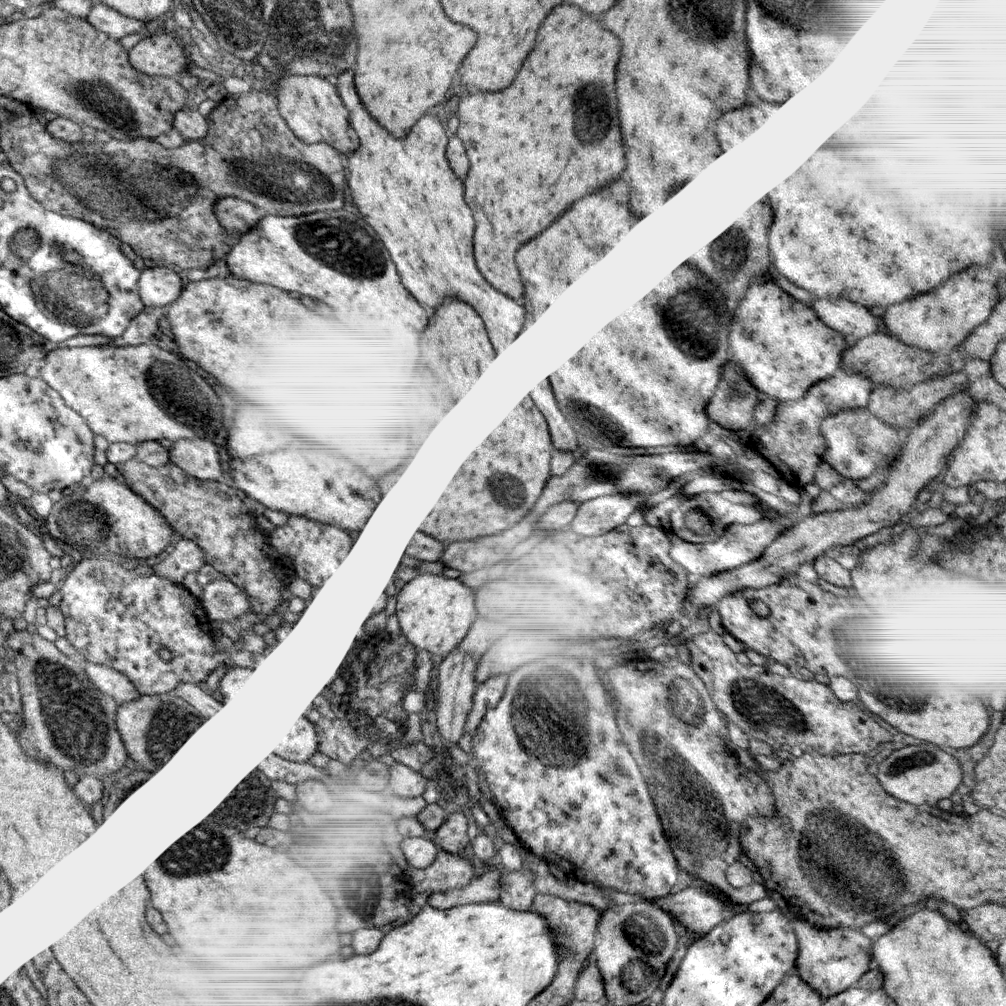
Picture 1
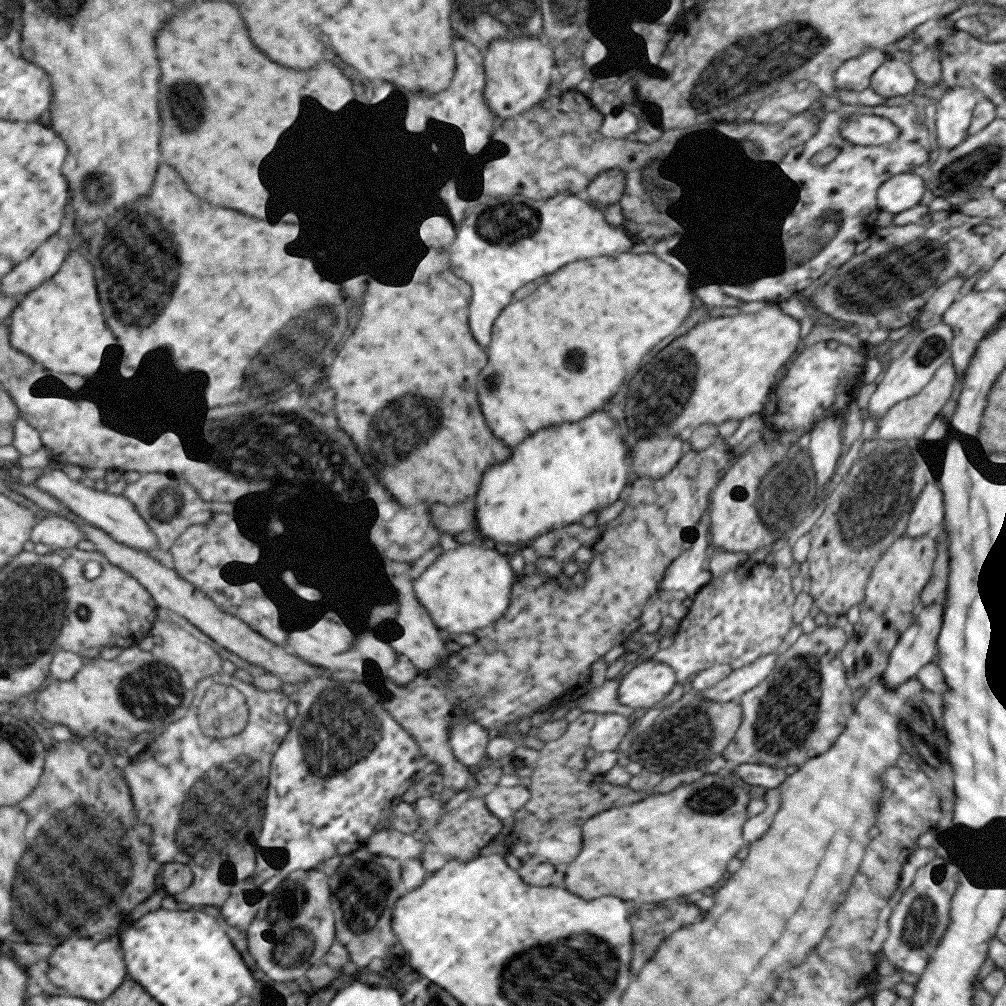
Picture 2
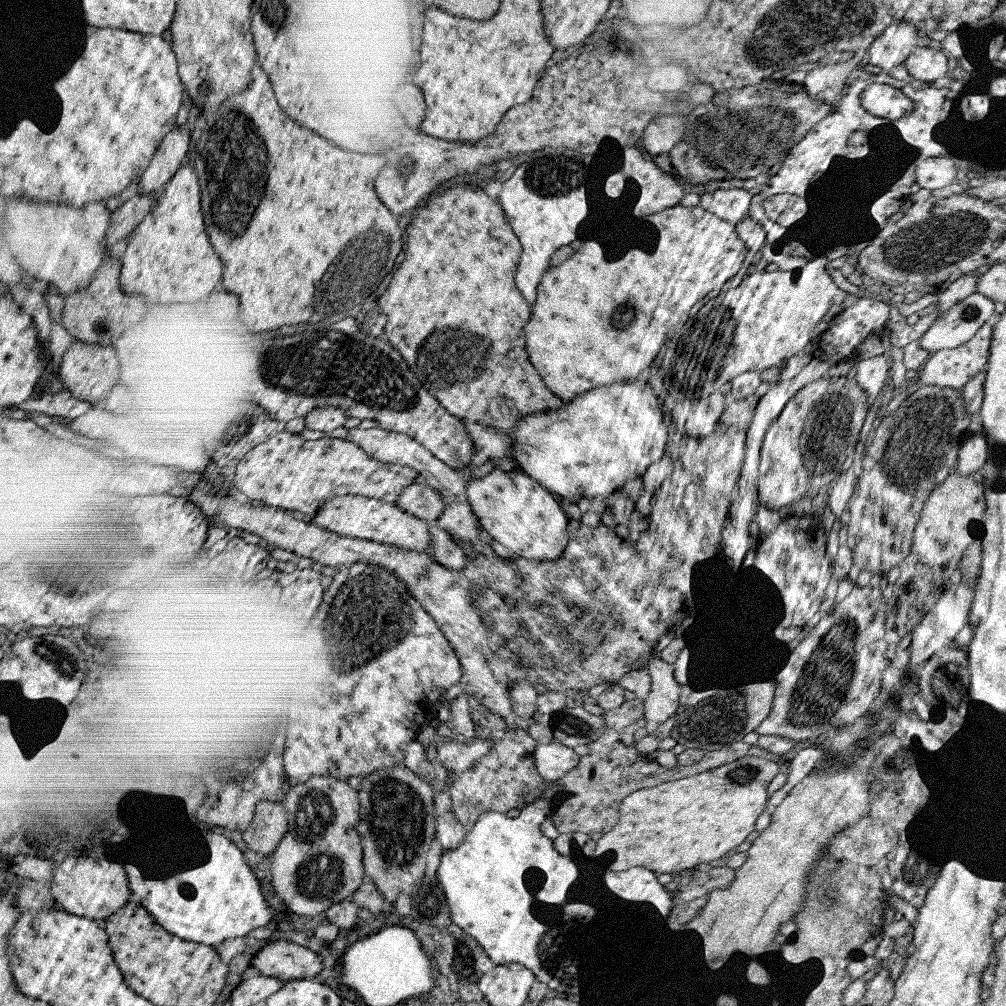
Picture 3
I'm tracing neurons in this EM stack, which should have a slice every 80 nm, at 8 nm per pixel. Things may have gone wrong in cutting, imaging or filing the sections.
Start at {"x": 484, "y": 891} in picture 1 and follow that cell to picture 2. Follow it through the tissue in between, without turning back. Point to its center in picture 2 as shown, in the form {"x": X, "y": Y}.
{"x": 391, "y": 843}

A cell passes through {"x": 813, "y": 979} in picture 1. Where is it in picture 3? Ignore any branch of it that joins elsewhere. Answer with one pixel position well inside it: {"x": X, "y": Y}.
{"x": 97, "y": 888}

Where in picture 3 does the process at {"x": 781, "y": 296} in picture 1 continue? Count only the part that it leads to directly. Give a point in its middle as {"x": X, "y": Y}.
{"x": 170, "y": 249}

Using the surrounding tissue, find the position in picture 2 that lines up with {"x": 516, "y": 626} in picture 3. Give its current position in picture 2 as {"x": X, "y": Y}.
{"x": 460, "y": 694}

